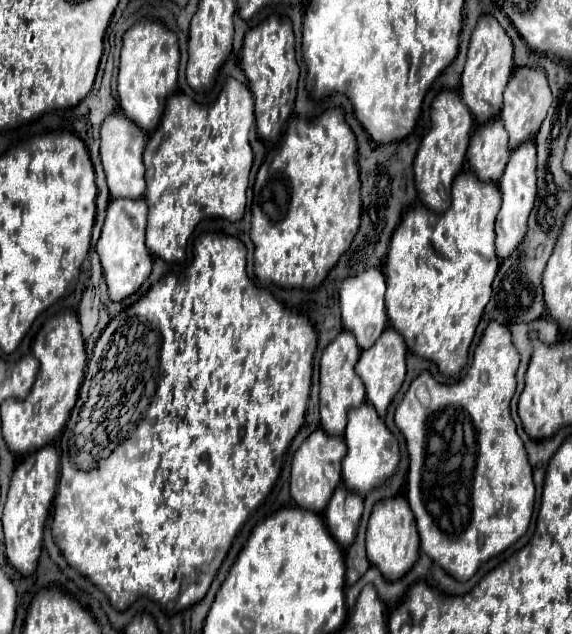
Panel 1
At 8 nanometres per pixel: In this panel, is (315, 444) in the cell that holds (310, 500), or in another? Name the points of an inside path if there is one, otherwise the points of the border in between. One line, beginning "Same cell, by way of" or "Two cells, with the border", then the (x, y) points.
Same cell, by way of (307, 481)

